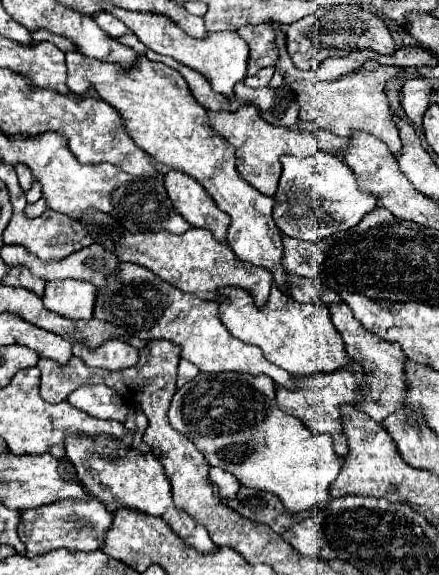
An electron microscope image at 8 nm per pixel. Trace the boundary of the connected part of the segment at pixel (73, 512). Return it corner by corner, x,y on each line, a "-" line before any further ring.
91,498
89,502
53,502
53,506
39,506
25,512
21,510
17,534
25,544
27,558
47,554
57,548
67,548
69,552
91,552
99,550
111,522
113,516
107,512
105,504
95,498

